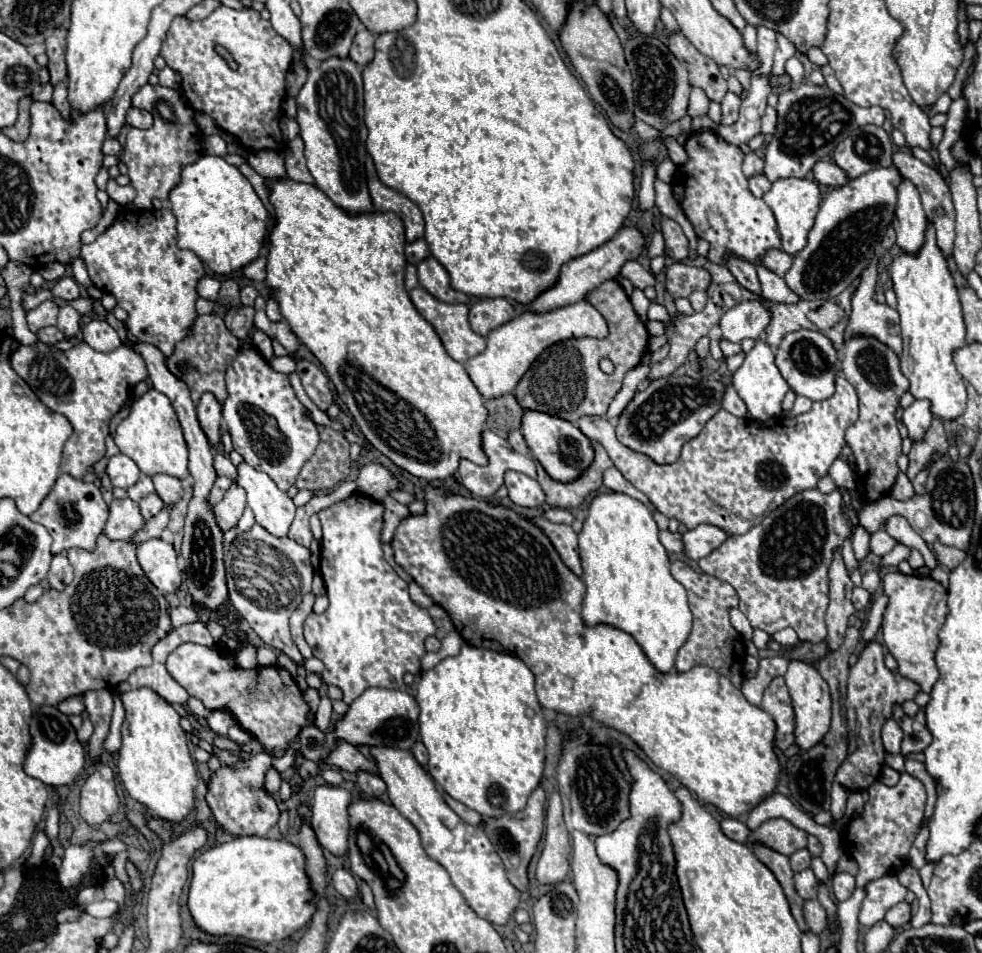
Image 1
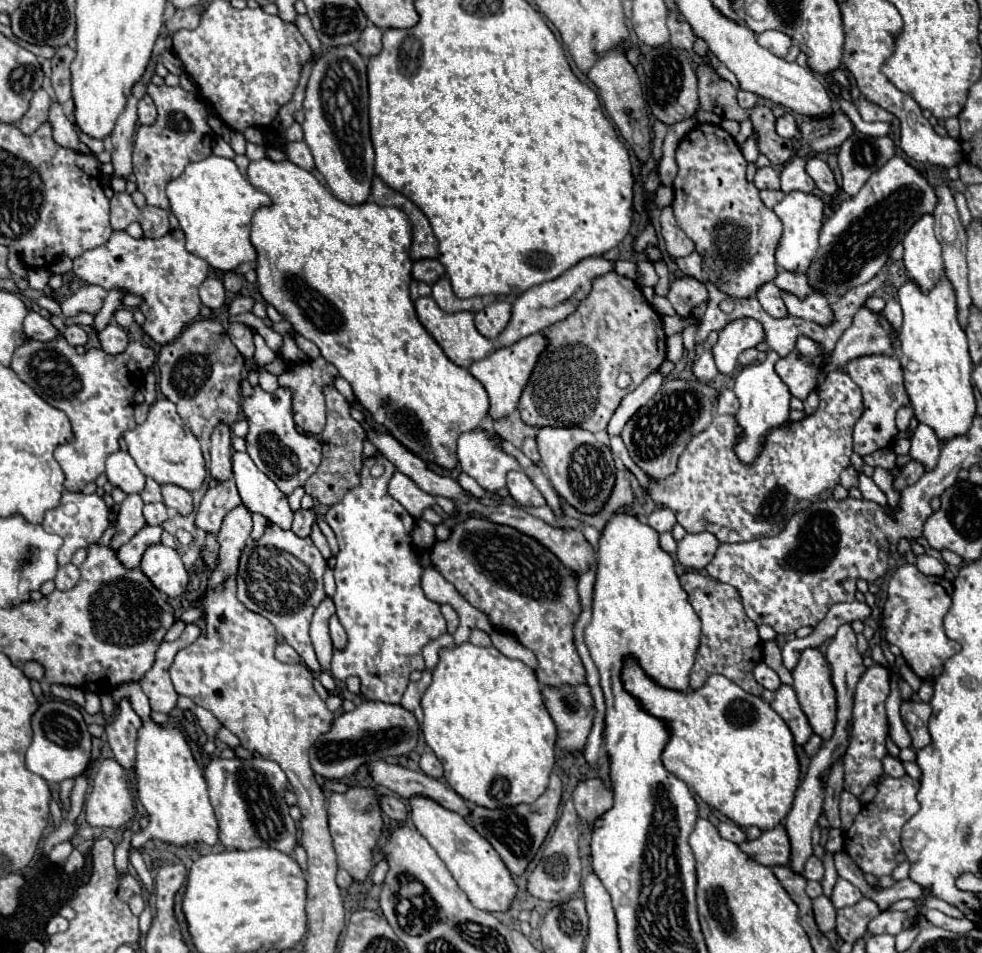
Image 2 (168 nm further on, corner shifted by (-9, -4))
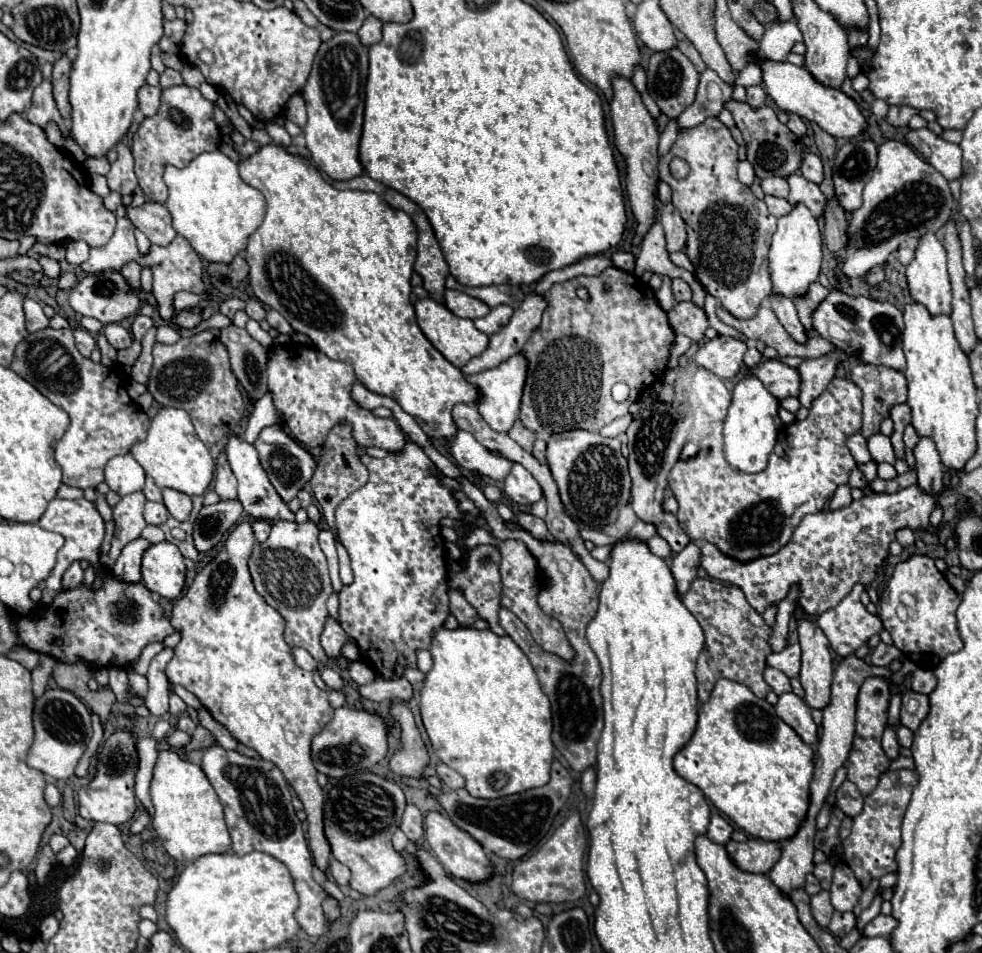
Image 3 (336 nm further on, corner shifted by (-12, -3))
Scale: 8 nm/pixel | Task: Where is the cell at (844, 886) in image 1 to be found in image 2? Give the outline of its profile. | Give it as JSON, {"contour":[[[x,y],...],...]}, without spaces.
{"contour":[[[839,878],[835,888],[833,888],[833,896],[831,896],[831,902],[835,908],[845,908],[845,906],[853,906],[857,904],[859,900],[863,898],[861,890],[857,886],[853,886],[851,882]]]}

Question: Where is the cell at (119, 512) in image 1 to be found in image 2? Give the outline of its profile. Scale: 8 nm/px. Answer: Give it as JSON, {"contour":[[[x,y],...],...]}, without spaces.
{"contour":[[[129,494],[121,502],[121,510],[117,518],[117,532],[111,540],[111,548],[119,550],[119,546],[127,544],[147,524],[141,510],[143,510],[143,500],[139,494]]]}

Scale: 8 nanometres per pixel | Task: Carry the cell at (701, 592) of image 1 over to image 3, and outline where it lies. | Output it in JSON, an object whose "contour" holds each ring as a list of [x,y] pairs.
{"contour":[[[694,579],[690,591],[682,597],[682,603],[698,619],[706,643],[698,657],[696,679],[698,679],[698,699],[708,701],[718,679],[730,679],[746,685],[756,697],[764,699],[770,685],[764,681],[762,673],[766,669],[766,657],[772,653],[768,643],[772,627],[766,625],[760,613],[752,609],[744,593],[736,585],[724,585],[716,579]]]}

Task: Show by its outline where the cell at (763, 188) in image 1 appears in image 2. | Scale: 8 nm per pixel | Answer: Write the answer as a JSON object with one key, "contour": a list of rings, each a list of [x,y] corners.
{"contour":[[[761,190],[761,200],[765,202],[767,208],[773,208],[777,202],[781,202],[785,194],[781,190]]]}

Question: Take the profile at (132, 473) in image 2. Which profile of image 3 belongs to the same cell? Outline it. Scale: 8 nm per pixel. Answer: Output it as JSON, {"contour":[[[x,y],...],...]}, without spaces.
{"contour":[[[130,453],[112,457],[104,467],[104,477],[108,487],[118,495],[130,495],[144,487],[144,469]]]}

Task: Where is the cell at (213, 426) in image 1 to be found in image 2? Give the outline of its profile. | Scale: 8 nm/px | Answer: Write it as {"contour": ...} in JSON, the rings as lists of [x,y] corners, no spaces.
{"contour":[[[223,422],[215,426],[211,434],[211,466],[209,472],[215,480],[223,482],[231,478],[231,428]]]}

